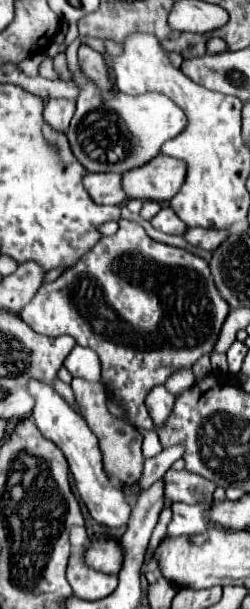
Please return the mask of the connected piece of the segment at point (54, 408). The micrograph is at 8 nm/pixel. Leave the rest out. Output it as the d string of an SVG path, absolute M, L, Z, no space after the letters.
M29 382L29 392L37 400L35 408L33 408L33 420L35 420L37 428L41 430L41 434L45 438L49 438L51 442L55 442L57 448L63 450L63 454L65 454L65 458L69 462L69 470L71 470L71 474L75 478L77 490L79 490L85 506L89 508L89 514L99 524L105 524L109 528L127 526L133 506L125 500L125 494L123 494L121 486L115 486L107 478L107 472L103 468L103 454L99 450L99 440L91 432L91 428L87 426L87 422L79 414L75 414L67 406L67 402L53 388L45 386L43 382Z

